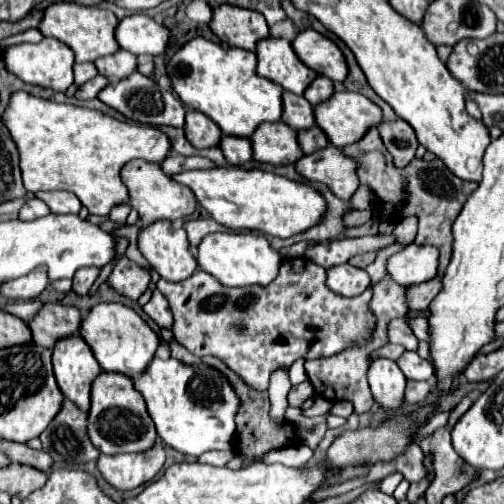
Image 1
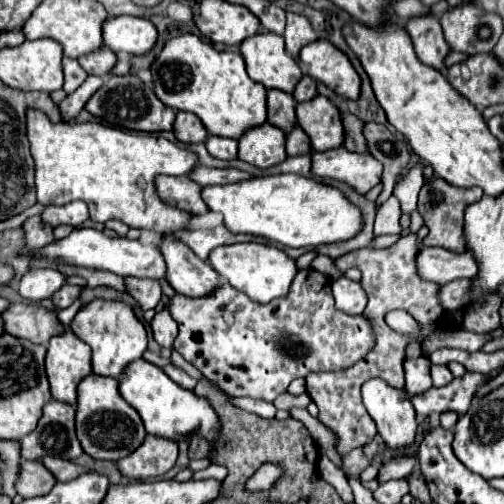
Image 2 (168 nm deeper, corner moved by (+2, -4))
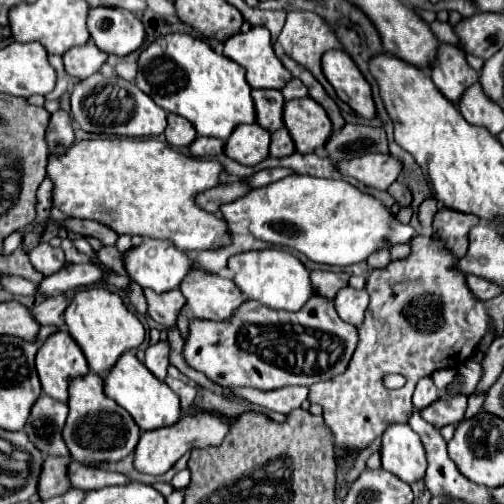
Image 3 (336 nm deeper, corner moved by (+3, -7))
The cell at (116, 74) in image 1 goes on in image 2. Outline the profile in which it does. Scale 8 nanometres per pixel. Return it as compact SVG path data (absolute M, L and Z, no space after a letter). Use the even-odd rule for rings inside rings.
M100 47L96 53L88 53L84 57L78 59L78 63L82 65L82 69L88 73L88 75L108 75L108 71L114 67L116 63L116 55L108 49L108 47Z

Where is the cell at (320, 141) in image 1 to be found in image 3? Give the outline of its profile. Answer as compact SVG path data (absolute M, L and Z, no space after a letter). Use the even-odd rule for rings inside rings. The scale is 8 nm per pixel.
M281 128L277 132L271 134L271 148L269 148L269 154L273 158L285 158L285 156L291 156L291 152L295 152L295 144L287 132L287 128Z

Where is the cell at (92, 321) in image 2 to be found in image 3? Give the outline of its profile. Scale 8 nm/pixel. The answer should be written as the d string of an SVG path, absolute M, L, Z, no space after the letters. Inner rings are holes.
M99 286L75 294L75 298L71 300L65 312L65 326L69 334L75 338L75 342L79 344L79 348L83 350L89 370L99 376L107 376L107 372L117 364L117 360L125 352L139 348L145 338L143 324L135 314L127 310L119 294Z

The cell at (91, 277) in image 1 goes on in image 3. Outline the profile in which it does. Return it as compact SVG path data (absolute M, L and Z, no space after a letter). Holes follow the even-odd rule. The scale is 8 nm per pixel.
M55 294L51 298L45 298L39 306L33 308L33 316L39 320L39 324L55 324L59 328L63 328L63 312L69 306L69 300L65 298L65 294Z

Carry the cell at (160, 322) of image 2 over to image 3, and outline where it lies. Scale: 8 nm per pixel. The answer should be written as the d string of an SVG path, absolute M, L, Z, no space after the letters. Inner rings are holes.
M159 340L157 344L149 346L145 352L145 366L159 378L165 380L167 376L167 366L169 366L169 340Z

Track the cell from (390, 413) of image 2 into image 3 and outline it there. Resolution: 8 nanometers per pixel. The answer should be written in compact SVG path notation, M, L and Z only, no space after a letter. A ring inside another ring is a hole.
M389 424L381 436L381 460L387 472L393 472L407 484L421 480L427 468L425 448L409 424Z

